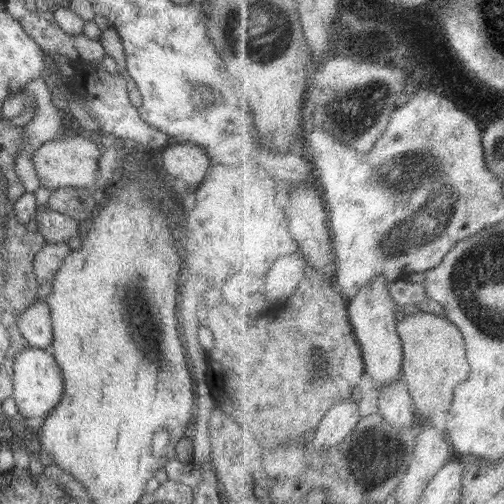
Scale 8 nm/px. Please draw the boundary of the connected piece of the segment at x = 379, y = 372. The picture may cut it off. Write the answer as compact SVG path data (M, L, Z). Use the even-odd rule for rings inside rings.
M382 275L368 283L357 297L350 299L349 304L351 321L365 352L367 372L383 388L402 379L405 374L405 342L399 331L403 316L400 306L392 296L392 285L389 278Z

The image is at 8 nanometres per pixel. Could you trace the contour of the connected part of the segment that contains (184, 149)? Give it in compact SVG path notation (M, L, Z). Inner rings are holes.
M176 142L162 152L162 166L172 181L184 180L194 190L206 176L211 158L201 146Z

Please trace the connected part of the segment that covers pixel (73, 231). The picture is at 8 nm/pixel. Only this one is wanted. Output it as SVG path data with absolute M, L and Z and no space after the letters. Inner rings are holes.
M48 206L38 207L35 218L38 222L37 230L47 243L68 243L69 238L82 234L86 227L86 224Z

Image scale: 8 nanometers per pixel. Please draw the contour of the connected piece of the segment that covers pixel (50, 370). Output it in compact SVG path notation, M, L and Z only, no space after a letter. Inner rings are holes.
M30 347L21 350L13 362L12 387L18 412L24 418L46 418L61 401L64 381L63 372L50 350Z

